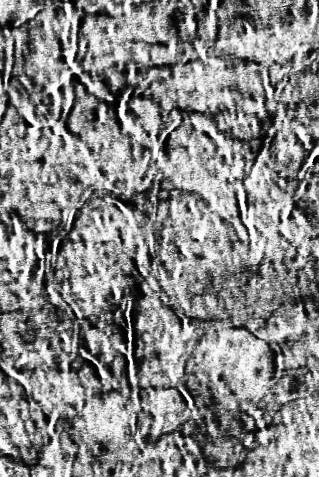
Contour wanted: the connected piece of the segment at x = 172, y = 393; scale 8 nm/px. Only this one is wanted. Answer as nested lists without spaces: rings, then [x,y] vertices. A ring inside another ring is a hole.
[[[176,387],[140,389],[140,399],[146,405],[146,411],[138,417],[138,433],[144,439],[168,435],[190,419],[190,409]]]

